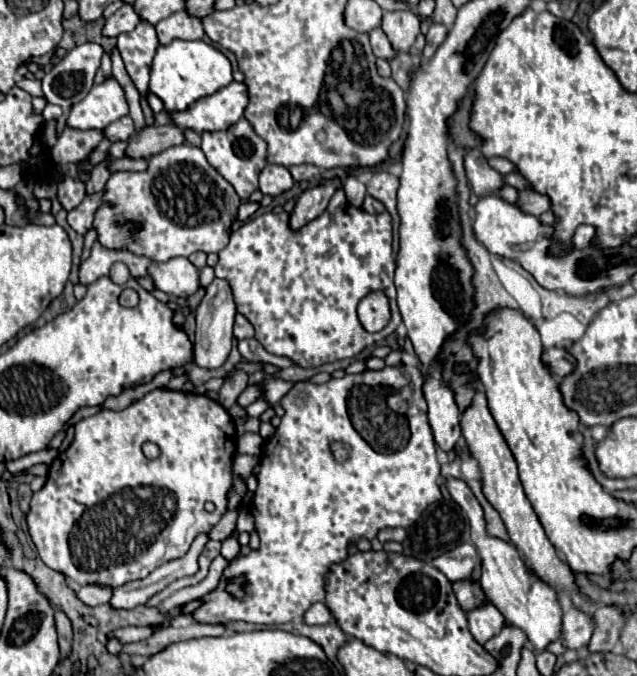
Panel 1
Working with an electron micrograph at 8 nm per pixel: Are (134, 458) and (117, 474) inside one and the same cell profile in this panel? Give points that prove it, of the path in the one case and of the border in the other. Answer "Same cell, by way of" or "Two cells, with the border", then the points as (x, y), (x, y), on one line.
Same cell, by way of (120, 460)

